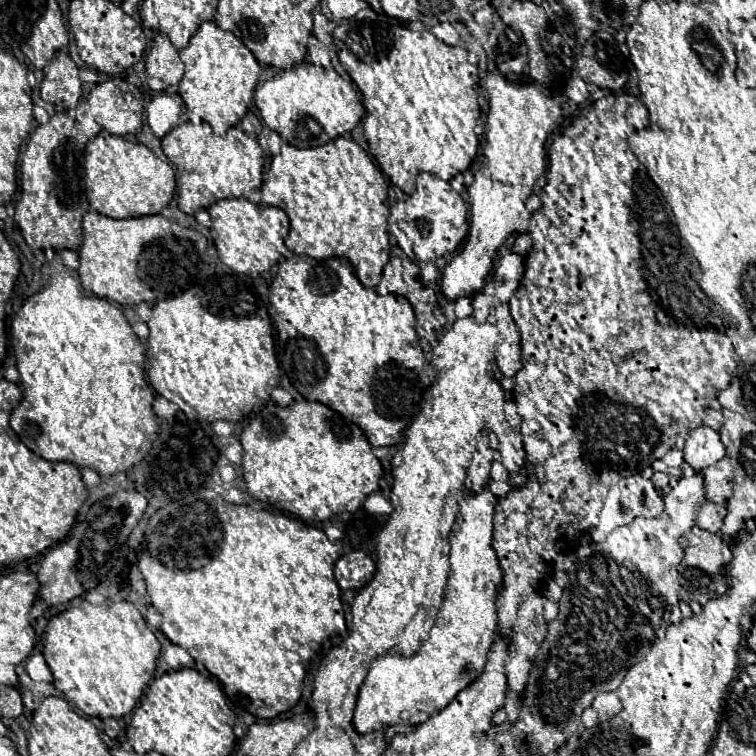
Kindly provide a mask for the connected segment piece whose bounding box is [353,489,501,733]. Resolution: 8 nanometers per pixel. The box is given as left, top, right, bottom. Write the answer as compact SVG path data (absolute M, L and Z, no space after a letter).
M483 489L475 495L465 495L459 501L457 517L449 535L451 575L447 581L445 603L439 619L431 629L429 639L413 657L399 653L377 655L365 675L353 711L353 727L357 733L371 733L389 725L419 725L437 711L437 697L447 697L444 706L457 691L473 683L485 667L487 651L495 641L497 611L493 605L501 585L497 555L491 547L491 515L495 497Z

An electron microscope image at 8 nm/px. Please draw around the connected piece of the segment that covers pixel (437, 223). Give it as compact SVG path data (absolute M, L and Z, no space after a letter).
M421 173L415 187L417 189L413 195L390 207L388 218L390 244L400 247L413 261L435 262L447 253L453 253L467 236L469 207L464 198L461 199L459 193L455 193L451 185L439 179L437 175Z

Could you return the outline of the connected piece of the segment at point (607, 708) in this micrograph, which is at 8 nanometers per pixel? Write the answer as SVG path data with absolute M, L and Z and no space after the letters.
M599 693L595 699L593 699L593 705L591 705L599 719L601 721L609 721L611 717L615 717L619 711L621 711L621 703L617 699L615 693Z

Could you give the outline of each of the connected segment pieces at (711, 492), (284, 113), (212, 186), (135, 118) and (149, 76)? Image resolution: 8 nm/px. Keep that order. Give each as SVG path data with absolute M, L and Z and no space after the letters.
M723 457L721 461L713 463L703 471L703 475L705 475L705 489L709 501L725 505L735 489L735 473L729 459Z
M313 63L280 70L273 79L263 81L255 89L255 103L267 127L297 147L323 145L343 133L349 133L365 113L361 95L351 81L343 79L333 67Z
M181 123L173 127L163 139L161 149L169 163L179 171L179 209L193 215L197 209L207 209L217 199L249 197L253 189L261 187L261 147L239 127L229 127L227 133L215 135L211 125Z
M107 79L95 83L87 97L95 121L111 135L129 135L141 131L145 113L143 99L129 93L125 79Z
M157 35L145 57L145 81L153 91L165 91L183 77L183 61L165 35Z

